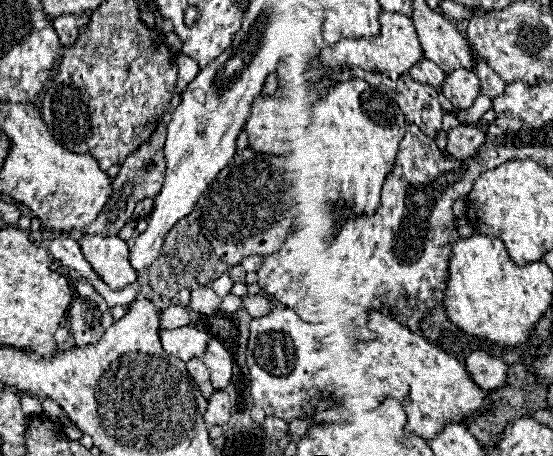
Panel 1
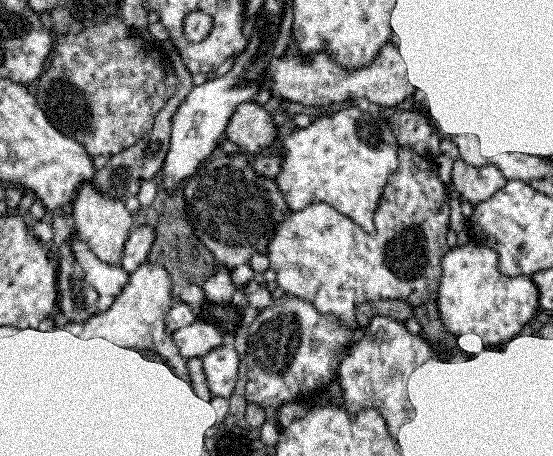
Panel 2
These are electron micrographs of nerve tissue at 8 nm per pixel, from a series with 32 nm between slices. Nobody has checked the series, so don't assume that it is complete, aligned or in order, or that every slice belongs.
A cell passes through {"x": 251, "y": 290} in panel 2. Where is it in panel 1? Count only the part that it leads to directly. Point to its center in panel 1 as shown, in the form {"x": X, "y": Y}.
{"x": 255, "y": 305}

